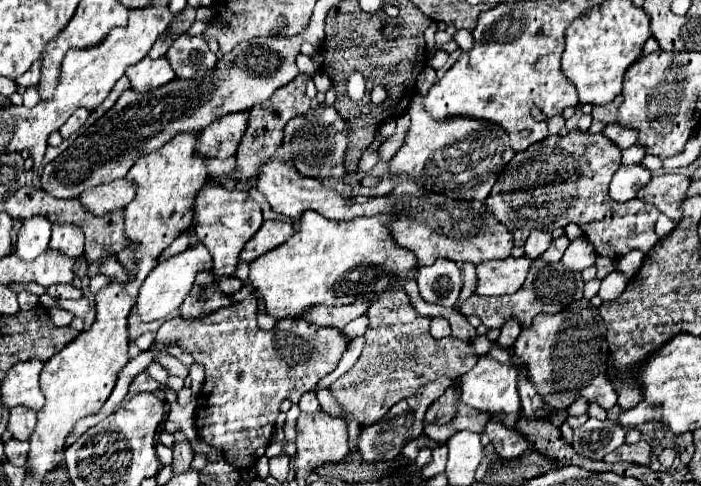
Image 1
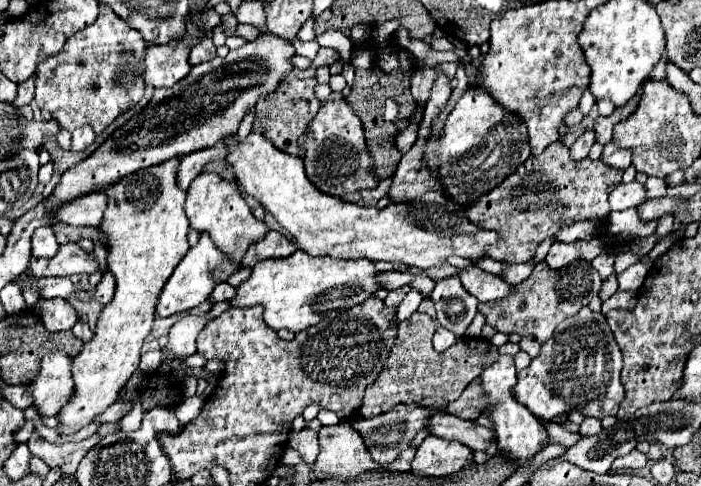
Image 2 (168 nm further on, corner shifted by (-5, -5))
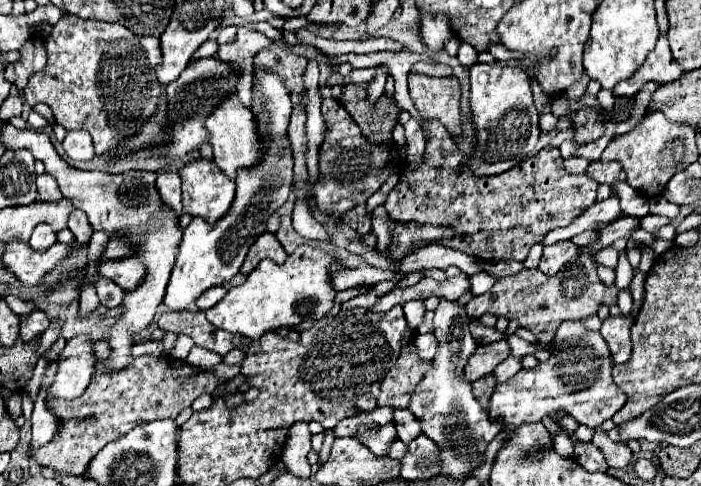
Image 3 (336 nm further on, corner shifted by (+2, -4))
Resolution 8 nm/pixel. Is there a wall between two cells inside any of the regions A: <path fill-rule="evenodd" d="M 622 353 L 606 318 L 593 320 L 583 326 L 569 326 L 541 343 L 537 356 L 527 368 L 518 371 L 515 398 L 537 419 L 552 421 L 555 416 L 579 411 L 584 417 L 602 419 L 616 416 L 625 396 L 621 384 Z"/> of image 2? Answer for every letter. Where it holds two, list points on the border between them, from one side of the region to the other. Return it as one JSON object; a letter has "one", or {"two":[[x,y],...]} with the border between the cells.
{"A":"one"}

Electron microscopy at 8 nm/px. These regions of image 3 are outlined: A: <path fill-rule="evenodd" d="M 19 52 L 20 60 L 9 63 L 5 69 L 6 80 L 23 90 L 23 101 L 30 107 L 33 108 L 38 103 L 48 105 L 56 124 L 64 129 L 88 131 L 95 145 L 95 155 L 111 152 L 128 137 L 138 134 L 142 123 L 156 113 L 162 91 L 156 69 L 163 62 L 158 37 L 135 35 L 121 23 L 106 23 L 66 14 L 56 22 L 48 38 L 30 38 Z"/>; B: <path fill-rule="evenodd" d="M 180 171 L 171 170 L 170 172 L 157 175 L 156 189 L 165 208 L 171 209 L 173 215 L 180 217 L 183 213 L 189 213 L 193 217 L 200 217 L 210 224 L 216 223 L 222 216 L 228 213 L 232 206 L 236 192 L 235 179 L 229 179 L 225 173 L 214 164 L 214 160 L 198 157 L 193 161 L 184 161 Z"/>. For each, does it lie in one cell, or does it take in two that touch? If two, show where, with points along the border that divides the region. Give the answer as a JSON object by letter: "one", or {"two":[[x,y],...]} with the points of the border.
{"A":{"two":[[44,39],[45,64],[41,70],[28,79],[23,90]]},"B":{"two":[[177,171],[176,173],[181,181],[180,196],[183,212]]}}

